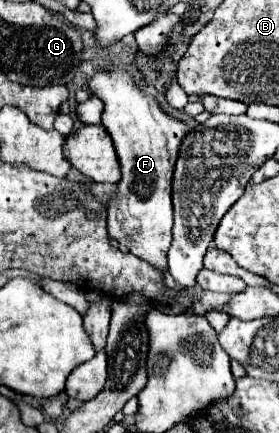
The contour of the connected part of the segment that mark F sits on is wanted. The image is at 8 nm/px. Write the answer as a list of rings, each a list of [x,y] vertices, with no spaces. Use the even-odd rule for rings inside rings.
[[[114,63],[112,71],[96,73],[90,81],[90,91],[104,103],[102,125],[114,141],[122,173],[114,197],[108,201],[108,233],[130,253],[166,273],[166,253],[172,243],[170,185],[176,153],[184,133],[188,133],[188,125],[168,117],[152,97],[144,95],[122,63]]]

